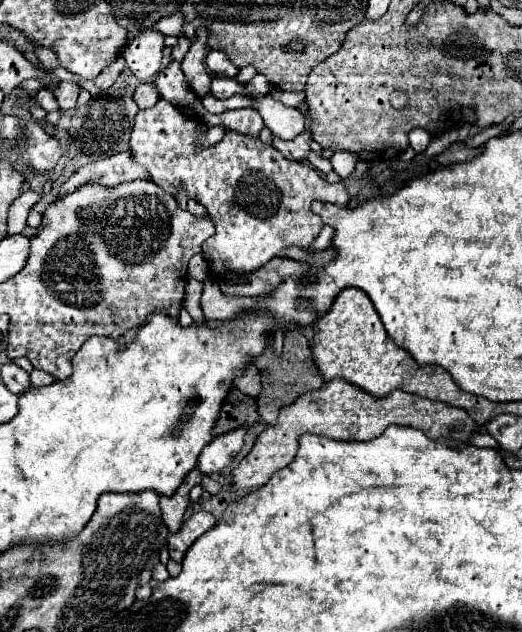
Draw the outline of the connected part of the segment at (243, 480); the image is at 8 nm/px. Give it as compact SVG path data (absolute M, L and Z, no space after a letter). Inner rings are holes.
M334 378L326 382L322 388L302 394L296 402L284 406L278 414L278 422L274 426L268 426L254 442L254 448L250 454L232 470L232 486L234 490L256 490L264 486L272 474L288 466L298 450L298 438L302 434L318 434L332 440L372 440L384 432L386 426L398 424L398 426L410 426L422 430L432 440L452 440L454 444L468 442L470 432L478 430L478 426L472 422L466 410L444 404L444 402L432 402L416 394L408 394L402 390L394 390L386 398L374 398L368 392L356 388L354 384L348 384L346 380Z

